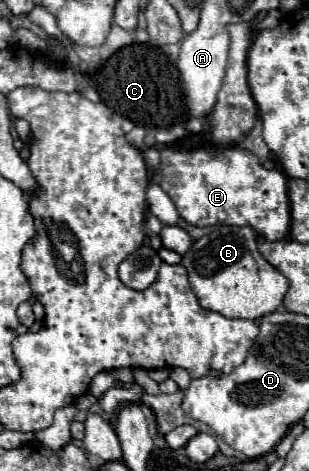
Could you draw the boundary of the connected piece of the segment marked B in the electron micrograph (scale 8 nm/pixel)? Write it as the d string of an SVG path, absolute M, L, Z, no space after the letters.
M219 225L203 235L183 255L183 267L189 273L189 283L199 303L215 313L231 319L261 319L273 313L289 289L289 281L259 253L255 231L247 225Z

